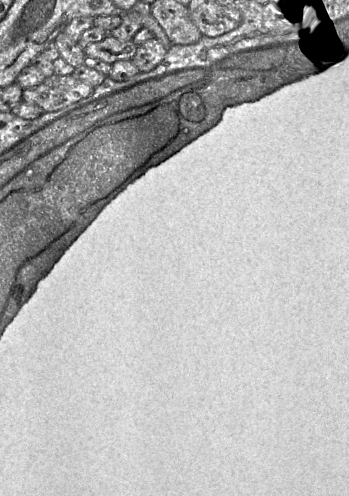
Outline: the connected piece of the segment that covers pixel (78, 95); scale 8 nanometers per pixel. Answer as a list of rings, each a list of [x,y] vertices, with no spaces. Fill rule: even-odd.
[[[53,74],[38,86],[23,89],[22,101],[52,112],[89,97],[93,86],[70,75]]]

